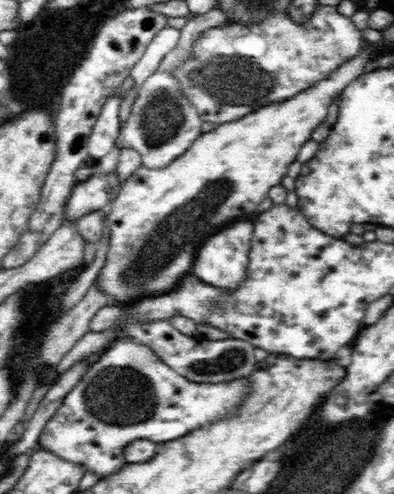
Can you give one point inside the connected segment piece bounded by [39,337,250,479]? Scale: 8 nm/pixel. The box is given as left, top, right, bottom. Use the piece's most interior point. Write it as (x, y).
(129, 393)

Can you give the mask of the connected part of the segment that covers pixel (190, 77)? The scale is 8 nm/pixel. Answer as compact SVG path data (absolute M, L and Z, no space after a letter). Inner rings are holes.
M330 5L318 7L304 23L294 23L289 13L278 11L249 26L228 23L206 29L197 39L194 60L181 64L178 80L186 84L186 96L198 104L202 123L218 125L244 118L254 112L254 106L292 99L330 76L362 48L356 25Z

